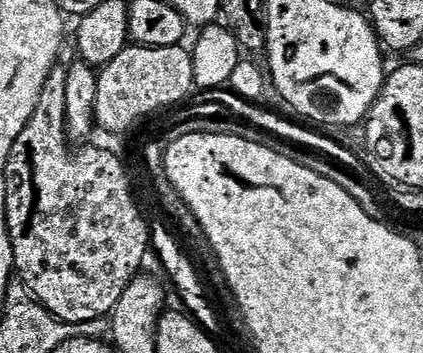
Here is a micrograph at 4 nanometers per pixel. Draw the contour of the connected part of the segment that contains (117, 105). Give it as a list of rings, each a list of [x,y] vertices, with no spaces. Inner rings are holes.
[[[133,43],[127,44],[124,51],[120,51],[120,55],[116,55],[116,59],[112,59],[112,63],[101,66],[98,73],[98,86],[96,87],[96,107],[94,108],[94,120],[97,128],[107,129],[110,133],[126,133],[133,125],[141,123],[145,117],[150,117],[153,113],[158,113],[161,109],[166,109],[169,105],[178,105],[190,92],[195,92],[196,86],[194,83],[194,76],[192,75],[192,59],[194,58],[193,52],[185,44],[173,45],[172,47],[148,47],[147,45],[136,45]]]

